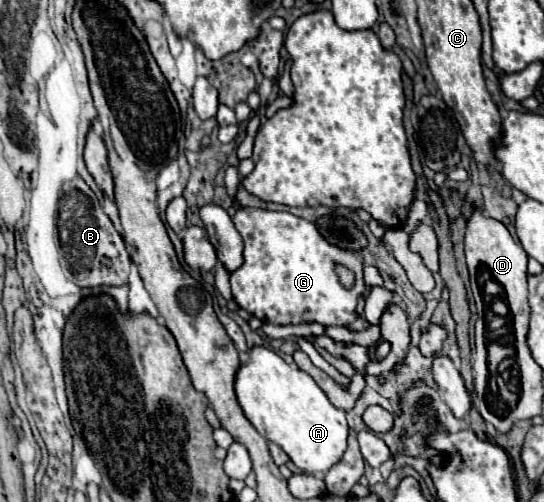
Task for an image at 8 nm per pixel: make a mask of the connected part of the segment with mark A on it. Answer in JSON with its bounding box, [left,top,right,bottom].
[235,346,347,474]

